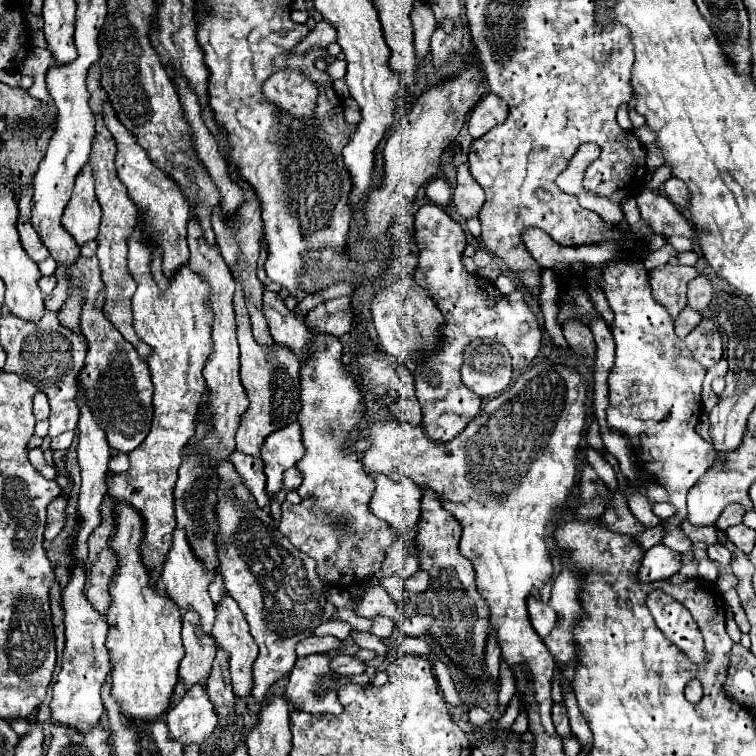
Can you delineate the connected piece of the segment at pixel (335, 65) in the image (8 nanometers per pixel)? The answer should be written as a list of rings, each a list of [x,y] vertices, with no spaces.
[[[336,58],[332,64],[328,64],[326,72],[328,72],[328,76],[330,76],[332,80],[344,78],[344,74],[346,74],[346,62],[344,62],[344,58]]]

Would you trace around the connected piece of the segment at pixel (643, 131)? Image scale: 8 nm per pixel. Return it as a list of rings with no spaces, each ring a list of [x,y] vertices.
[[[643,125],[642,127],[635,129],[633,133],[645,147],[649,146],[650,143],[654,143],[656,140],[655,133],[647,125]]]

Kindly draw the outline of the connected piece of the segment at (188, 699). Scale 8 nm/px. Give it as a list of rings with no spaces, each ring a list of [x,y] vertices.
[[[206,686],[192,688],[182,702],[178,702],[166,718],[172,740],[178,740],[184,748],[190,744],[202,746],[206,738],[214,734],[216,714],[208,698]]]

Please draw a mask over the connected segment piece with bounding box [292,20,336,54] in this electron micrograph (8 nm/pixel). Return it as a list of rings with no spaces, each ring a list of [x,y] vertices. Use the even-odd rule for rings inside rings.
[[[322,20],[296,48],[292,48],[292,54],[306,54],[314,48],[328,48],[328,44],[332,42],[336,42],[336,28],[332,28],[332,24]]]

